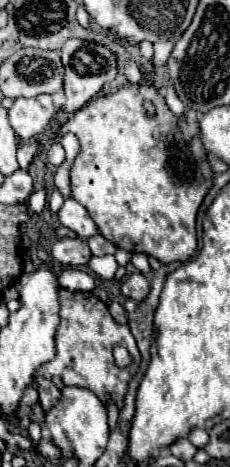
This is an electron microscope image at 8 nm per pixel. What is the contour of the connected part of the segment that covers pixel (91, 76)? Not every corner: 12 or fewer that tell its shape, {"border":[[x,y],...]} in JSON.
{"border":[[66,40],[62,110],[76,112],[118,74],[116,54]]}

